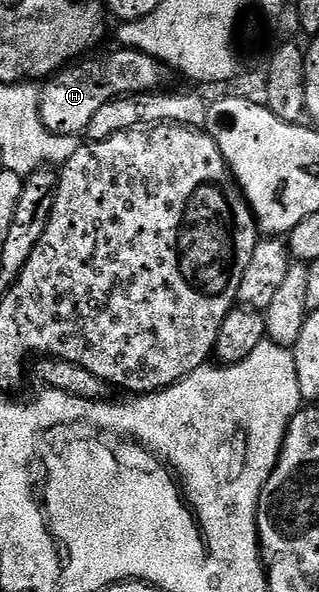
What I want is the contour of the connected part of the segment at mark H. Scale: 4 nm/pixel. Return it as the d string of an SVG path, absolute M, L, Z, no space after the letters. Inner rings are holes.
M125 46L115 47L115 52L103 56L87 55L64 68L59 68L45 81L42 88L42 118L49 130L56 135L85 133L88 122L92 122L100 106L119 100L121 96L132 96L161 89L164 64L155 56Z

